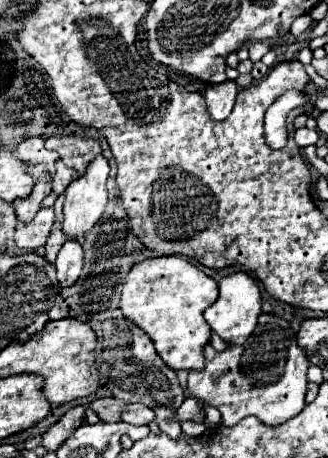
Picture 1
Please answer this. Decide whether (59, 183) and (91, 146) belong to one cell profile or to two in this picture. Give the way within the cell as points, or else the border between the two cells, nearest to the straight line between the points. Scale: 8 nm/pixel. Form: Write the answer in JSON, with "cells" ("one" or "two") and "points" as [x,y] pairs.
{"cells":"two","points":[[59,158],[60,160],[62,160],[63,163],[65,163],[65,165],[67,165],[67,167],[75,169],[75,171],[80,174]]}

